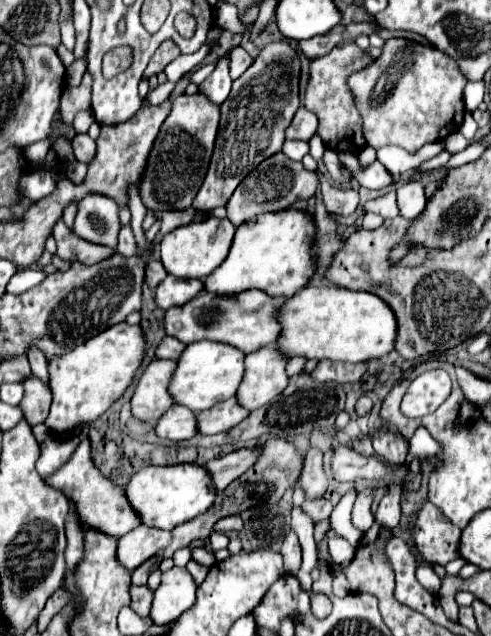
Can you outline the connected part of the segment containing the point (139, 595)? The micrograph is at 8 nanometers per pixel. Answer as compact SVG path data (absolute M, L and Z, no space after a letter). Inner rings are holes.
M131 586L131 608L139 616L149 616L153 590L149 586Z

